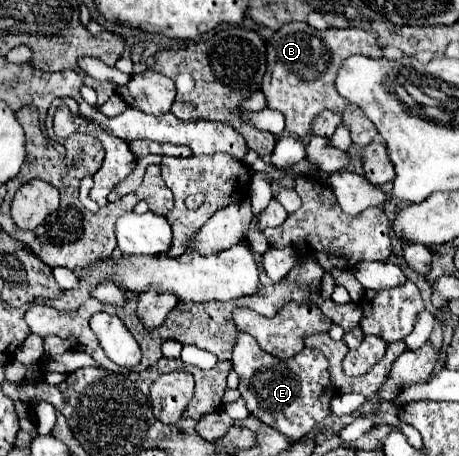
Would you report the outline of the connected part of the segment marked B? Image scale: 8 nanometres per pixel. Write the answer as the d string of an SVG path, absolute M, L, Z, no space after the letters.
M293 22L273 34L273 38L267 42L267 72L263 76L261 88L267 96L267 106L279 110L285 116L285 132L289 136L301 140L311 136L313 116L321 114L323 110L339 110L343 112L343 124L351 128L351 138L357 146L365 146L375 140L379 132L373 128L373 122L361 112L361 108L357 108L357 104L349 104L349 100L341 98L341 94L333 90L333 80L341 64L353 54L383 58L377 38L357 28L313 30L309 24Z

